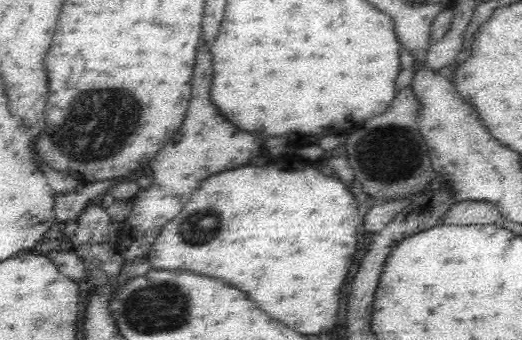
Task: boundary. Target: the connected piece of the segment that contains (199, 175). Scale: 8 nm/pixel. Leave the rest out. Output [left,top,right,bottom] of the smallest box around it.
[109,48,263,262]

